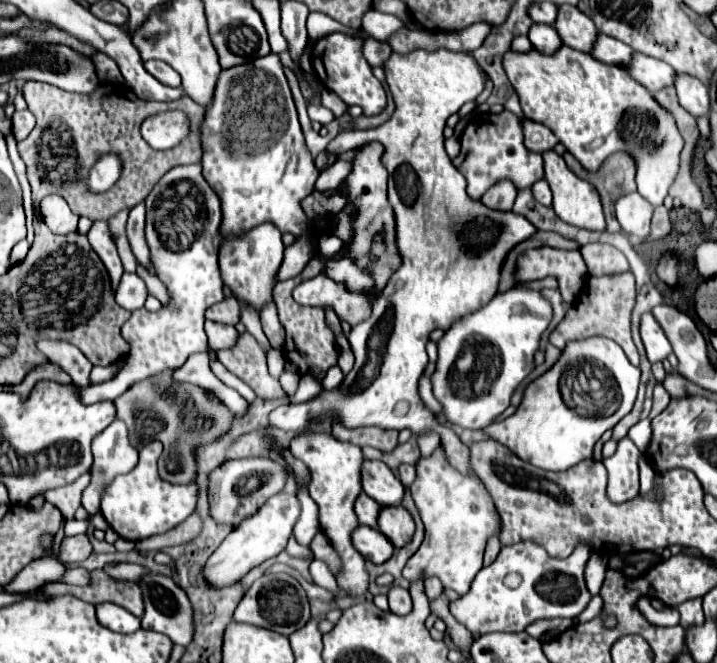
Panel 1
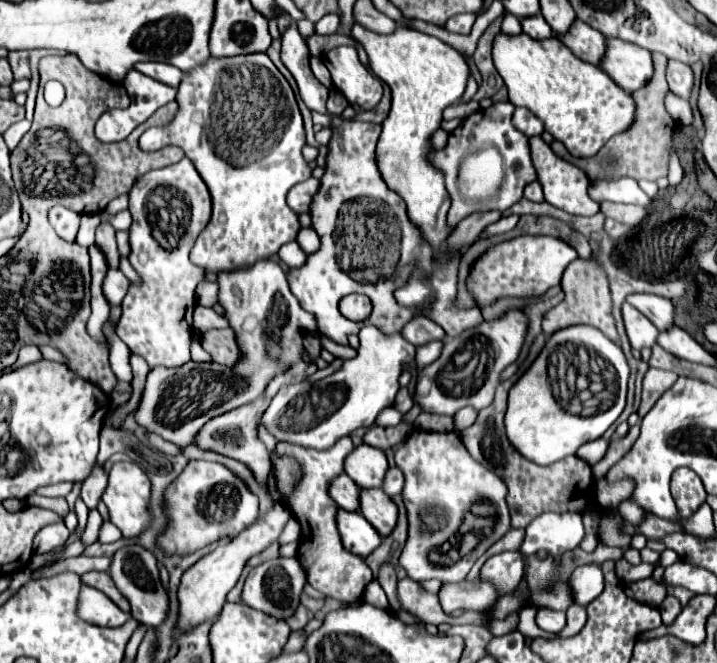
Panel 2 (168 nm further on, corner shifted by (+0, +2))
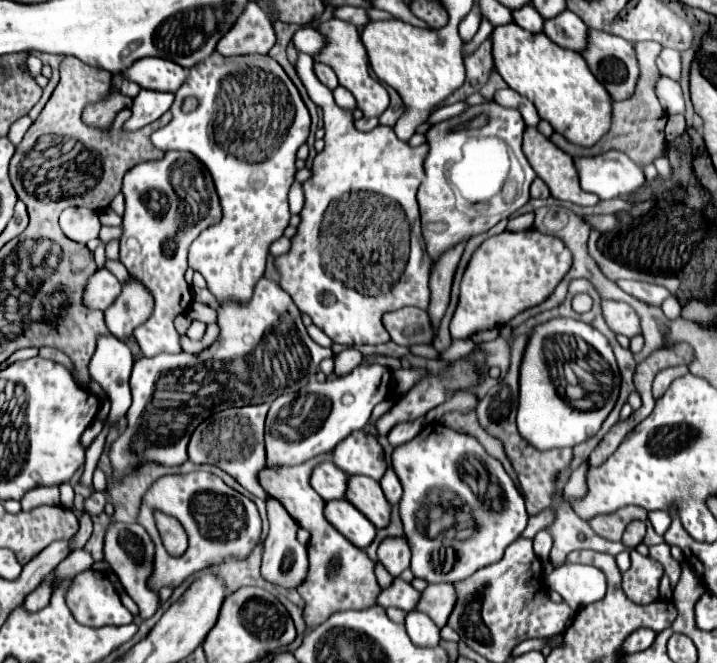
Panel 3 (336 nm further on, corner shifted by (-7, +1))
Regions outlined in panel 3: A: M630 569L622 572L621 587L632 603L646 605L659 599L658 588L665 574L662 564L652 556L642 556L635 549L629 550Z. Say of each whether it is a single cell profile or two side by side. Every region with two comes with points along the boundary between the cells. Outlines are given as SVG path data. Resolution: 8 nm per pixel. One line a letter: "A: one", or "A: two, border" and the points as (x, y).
A: one

